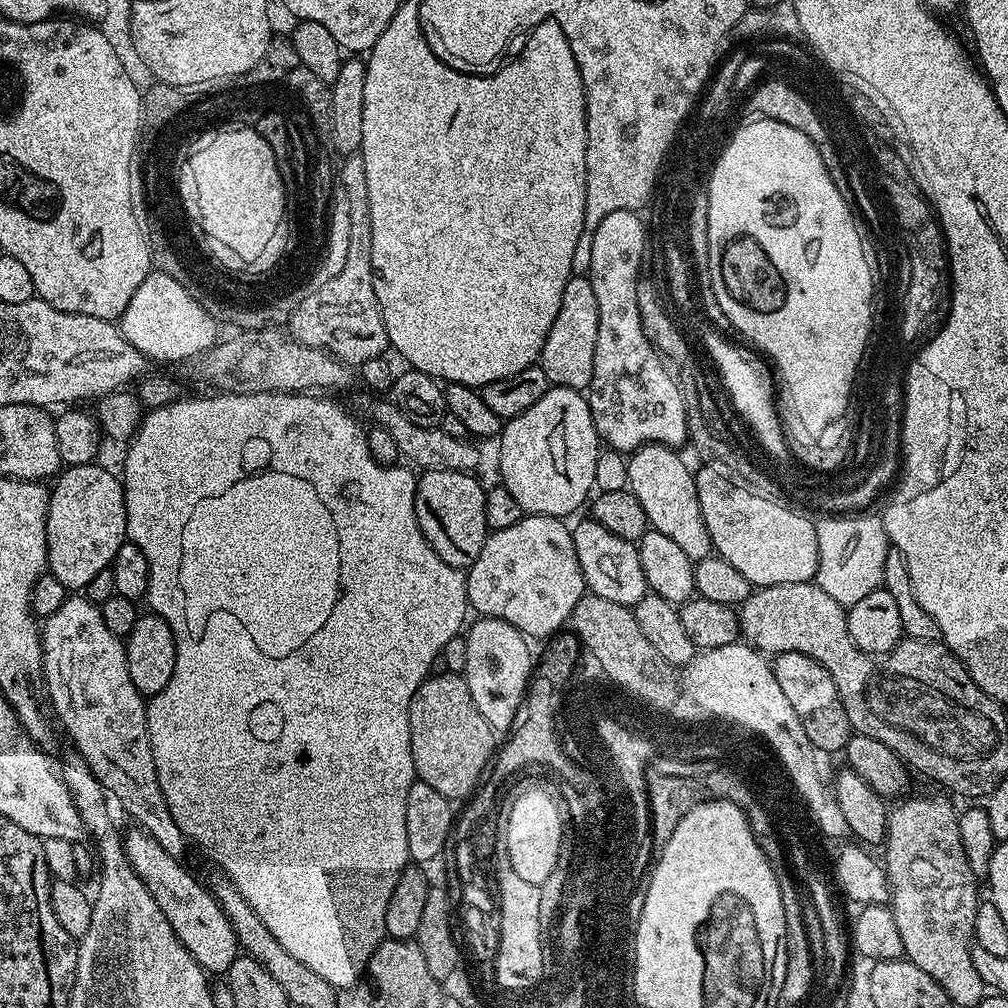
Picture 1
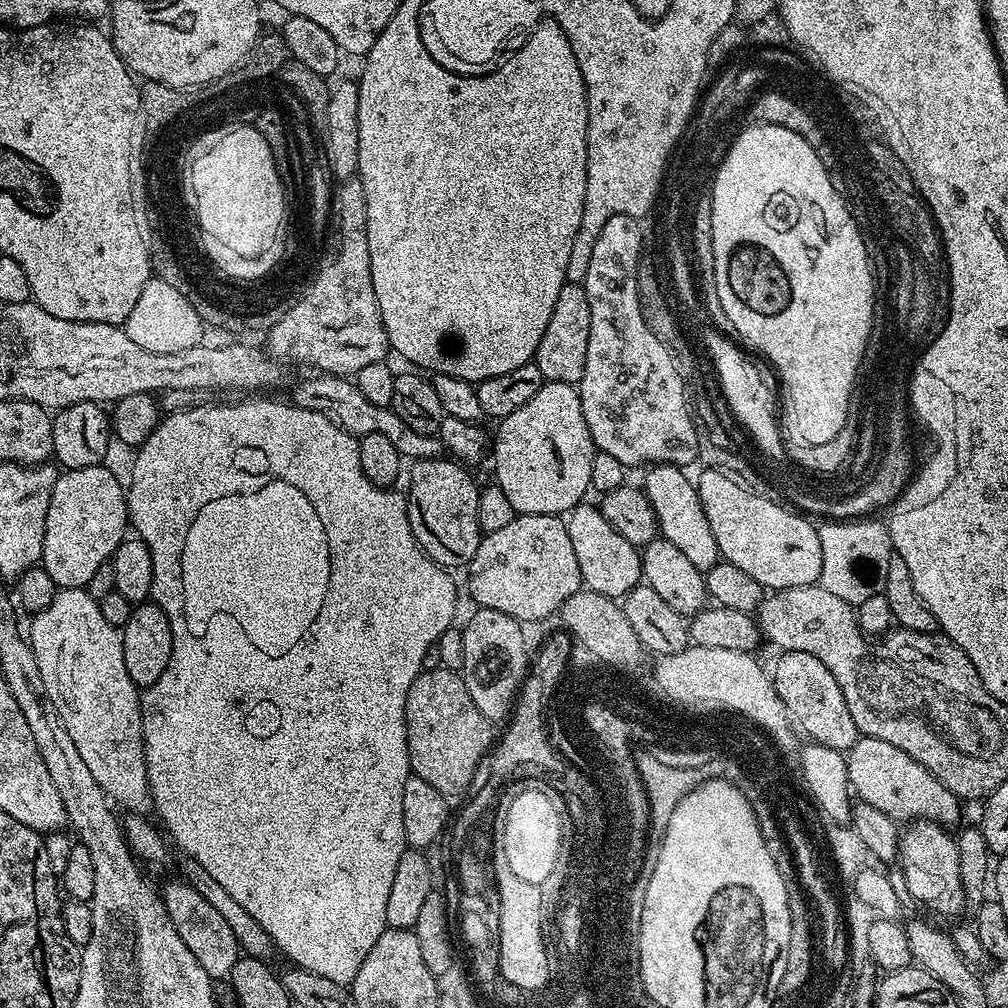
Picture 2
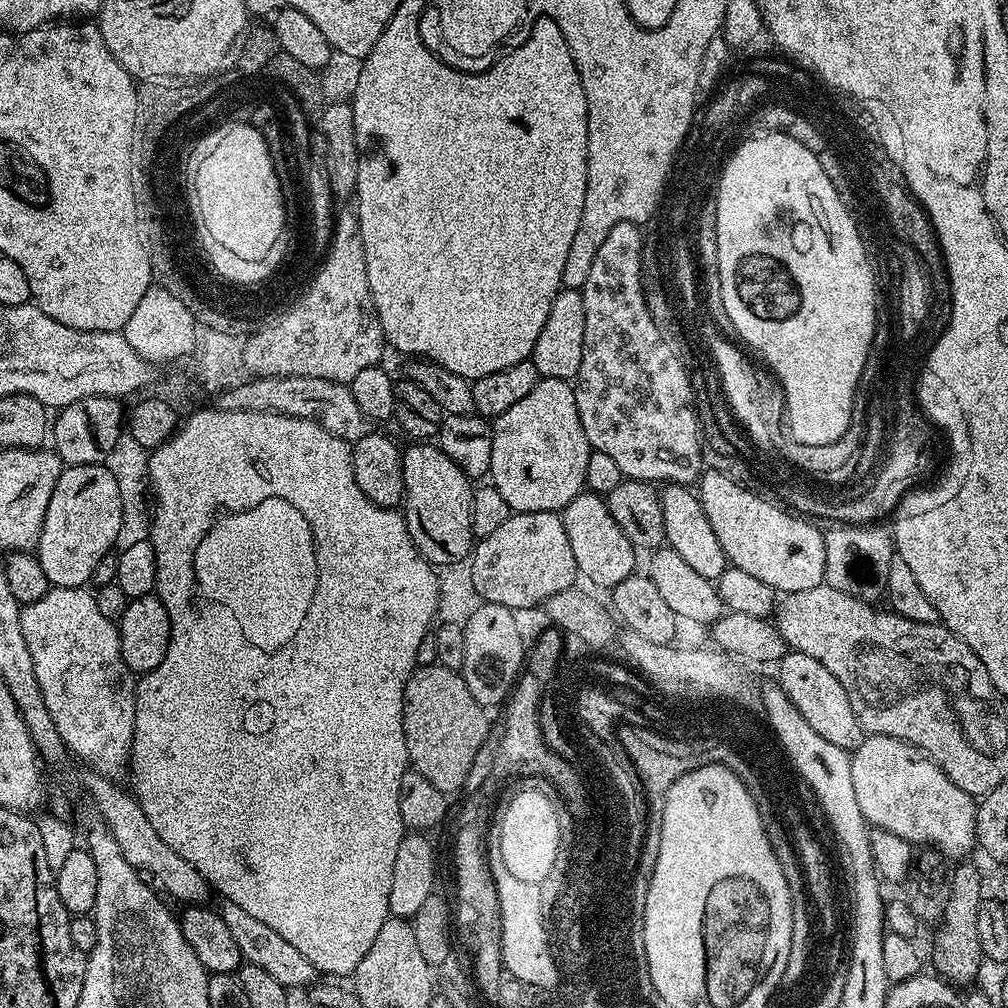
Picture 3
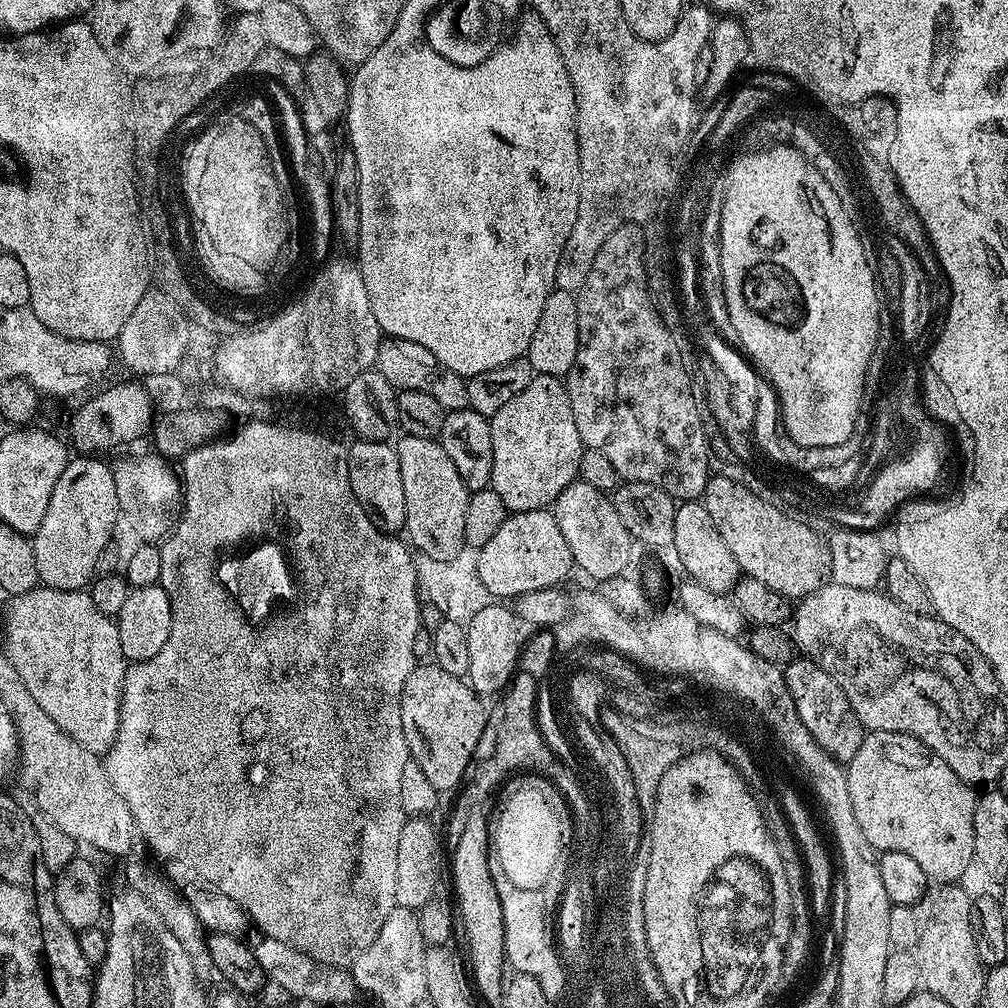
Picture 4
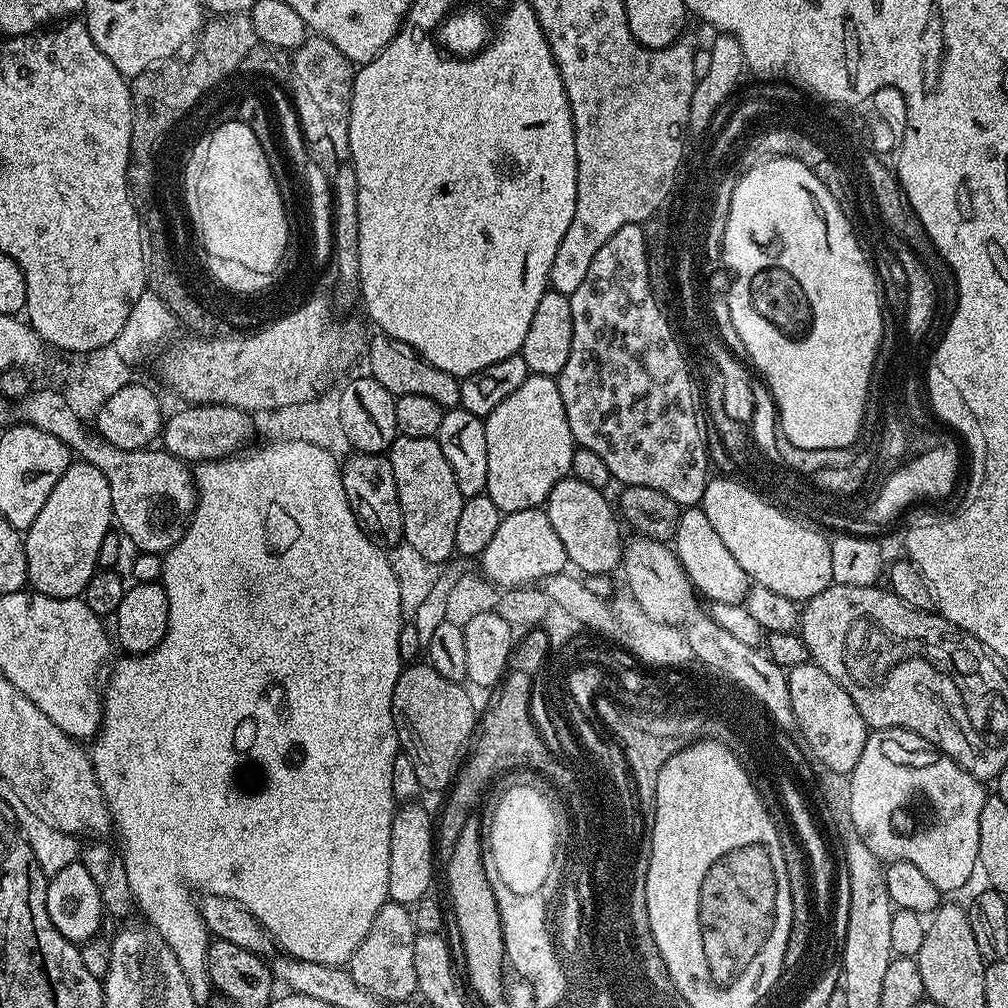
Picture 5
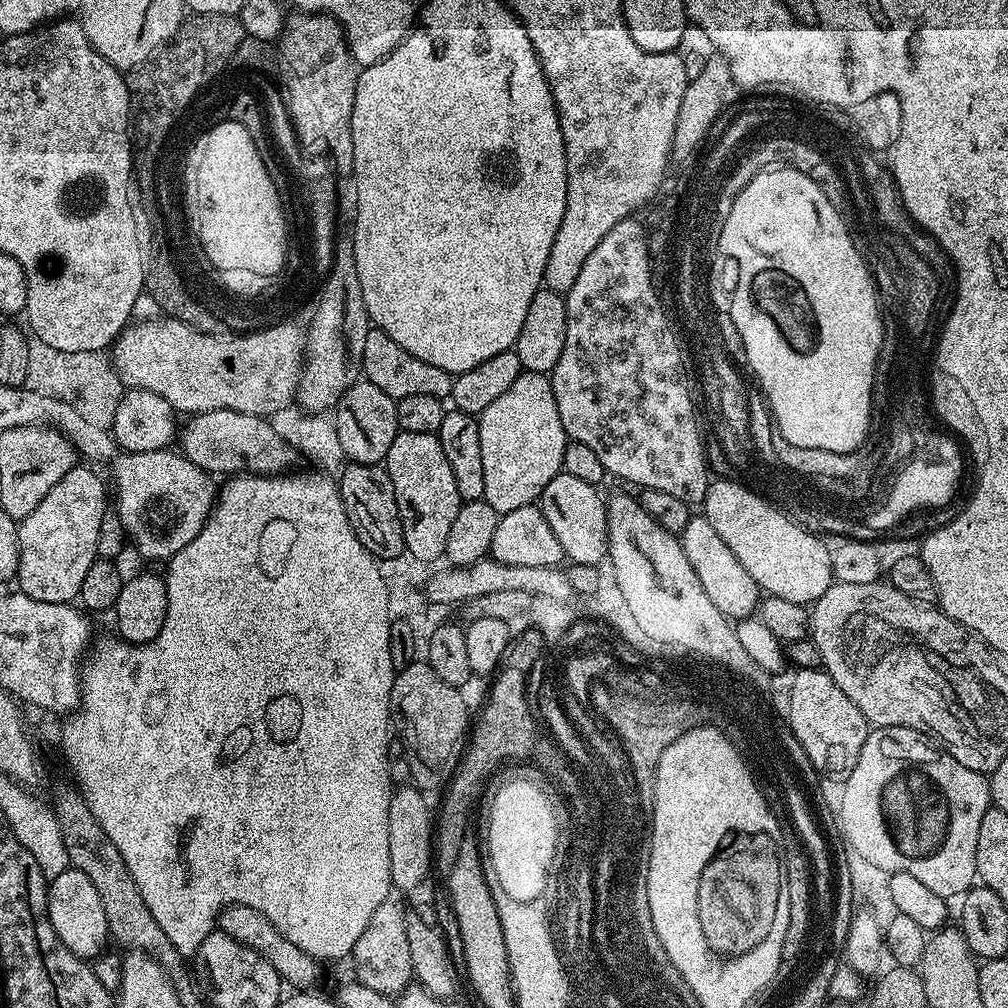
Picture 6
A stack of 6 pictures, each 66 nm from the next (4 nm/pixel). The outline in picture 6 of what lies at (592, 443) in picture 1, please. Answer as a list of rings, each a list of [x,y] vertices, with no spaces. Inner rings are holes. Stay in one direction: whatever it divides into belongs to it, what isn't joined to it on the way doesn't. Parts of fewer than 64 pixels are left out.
[[[521,371],[518,382],[500,395],[495,402],[490,402],[486,410],[478,413],[478,442],[482,446],[482,474],[486,481],[484,498],[499,514],[518,510],[518,506],[536,504],[542,490],[564,467],[566,446],[570,443],[562,418],[558,418],[558,402],[554,402],[554,390],[551,379],[543,372]]]

